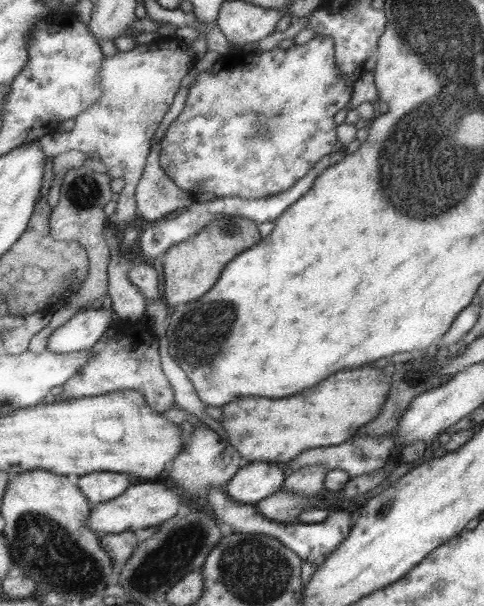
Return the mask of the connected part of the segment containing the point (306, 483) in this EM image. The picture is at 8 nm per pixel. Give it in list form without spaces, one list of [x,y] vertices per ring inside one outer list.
[[[312,464],[295,472],[290,471],[280,489],[288,490],[298,496],[313,496],[323,488],[323,480],[327,471],[322,464]]]

